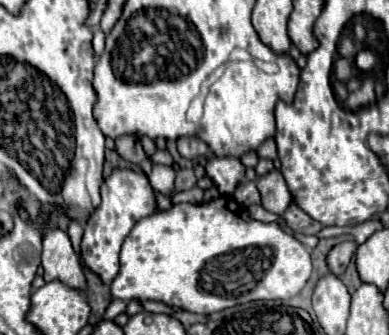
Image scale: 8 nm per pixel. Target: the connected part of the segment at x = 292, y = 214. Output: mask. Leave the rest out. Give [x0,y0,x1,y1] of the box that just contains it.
[284,204,324,234]

